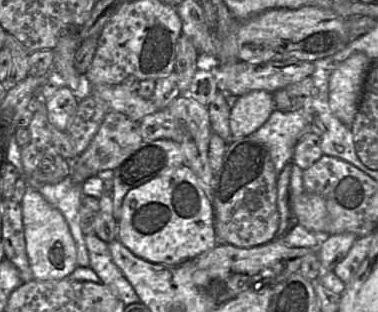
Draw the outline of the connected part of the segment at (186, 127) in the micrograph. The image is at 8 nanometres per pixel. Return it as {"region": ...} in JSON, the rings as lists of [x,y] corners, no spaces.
{"region":[[[181,94],[167,108],[147,115],[139,121],[139,131],[142,141],[171,140],[178,143],[185,155],[186,166],[189,167],[198,178],[202,188],[212,200],[212,180],[214,178],[209,164],[208,150],[211,135],[210,117],[207,107],[199,104],[187,94]]]}

